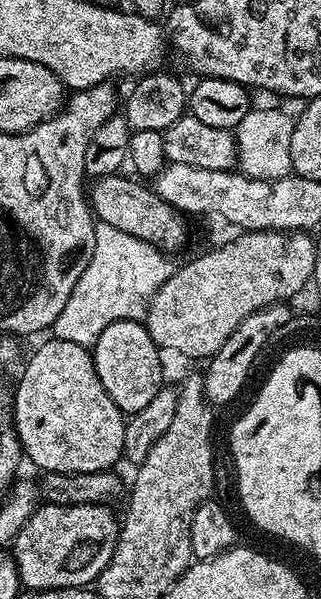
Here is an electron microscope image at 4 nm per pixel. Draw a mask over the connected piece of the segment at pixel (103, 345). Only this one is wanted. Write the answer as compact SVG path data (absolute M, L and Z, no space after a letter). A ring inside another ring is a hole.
M138 321L109 323L93 347L93 356L101 387L109 391L109 399L113 399L125 415L141 411L141 407L146 407L153 395L164 388L163 361L159 358L161 350L149 335L146 324Z

